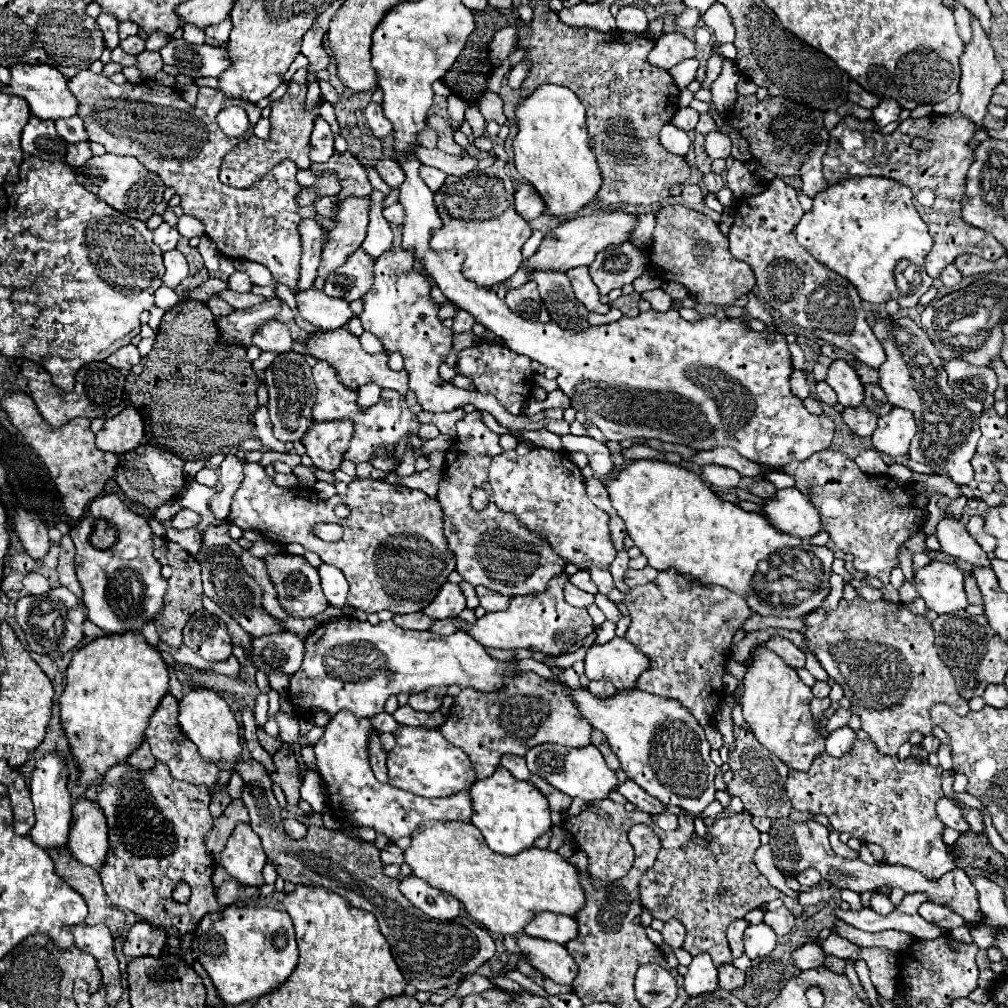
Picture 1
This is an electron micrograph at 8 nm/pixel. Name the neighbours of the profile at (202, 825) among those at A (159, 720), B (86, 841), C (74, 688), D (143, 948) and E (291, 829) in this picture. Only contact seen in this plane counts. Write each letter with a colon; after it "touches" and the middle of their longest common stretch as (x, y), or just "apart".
A: touches (190, 783)
B: touches (107, 832)
C: touches (106, 771)
D: touches (155, 926)
E: apart

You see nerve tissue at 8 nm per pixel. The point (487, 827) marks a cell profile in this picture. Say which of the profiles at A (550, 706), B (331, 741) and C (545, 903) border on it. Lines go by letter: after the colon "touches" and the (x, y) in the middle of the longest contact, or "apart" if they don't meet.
A: touches (488, 776)
B: touches (471, 803)
C: touches (491, 848)

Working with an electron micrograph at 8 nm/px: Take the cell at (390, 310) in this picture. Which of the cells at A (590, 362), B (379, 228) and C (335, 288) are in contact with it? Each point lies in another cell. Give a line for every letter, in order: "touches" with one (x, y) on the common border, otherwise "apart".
A: touches (409, 248)
B: touches (382, 253)
C: touches (373, 278)

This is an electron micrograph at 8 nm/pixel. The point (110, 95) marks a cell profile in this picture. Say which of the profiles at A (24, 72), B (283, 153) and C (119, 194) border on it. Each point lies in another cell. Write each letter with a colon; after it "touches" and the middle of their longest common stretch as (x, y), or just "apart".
A: touches (73, 95)
B: touches (257, 180)
C: touches (142, 164)

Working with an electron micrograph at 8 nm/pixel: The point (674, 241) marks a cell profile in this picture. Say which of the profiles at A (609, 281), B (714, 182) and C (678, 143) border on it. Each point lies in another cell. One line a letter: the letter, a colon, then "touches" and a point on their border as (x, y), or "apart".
A: touches (647, 259)
B: apart
C: apart

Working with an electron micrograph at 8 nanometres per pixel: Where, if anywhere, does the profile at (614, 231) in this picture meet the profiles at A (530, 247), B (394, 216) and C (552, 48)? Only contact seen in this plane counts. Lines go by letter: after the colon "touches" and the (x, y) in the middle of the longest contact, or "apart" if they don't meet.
A: touches (537, 248)
B: apart
C: touches (617, 206)

